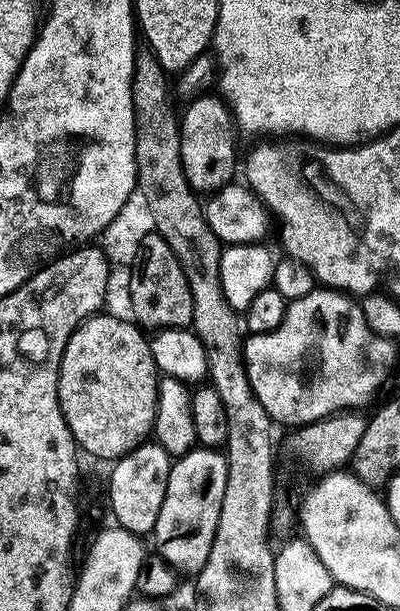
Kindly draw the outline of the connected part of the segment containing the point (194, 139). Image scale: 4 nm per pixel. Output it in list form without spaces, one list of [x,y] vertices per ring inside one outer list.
[[[214,92],[189,99],[190,107],[180,114],[180,160],[184,176],[195,192],[213,192],[235,181],[234,169],[239,169],[238,138],[234,115],[231,114],[226,99]]]

